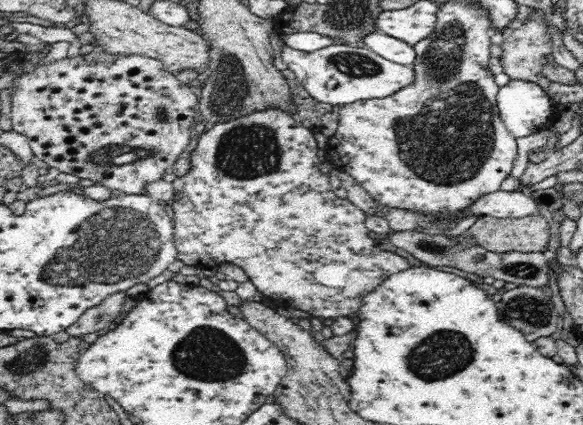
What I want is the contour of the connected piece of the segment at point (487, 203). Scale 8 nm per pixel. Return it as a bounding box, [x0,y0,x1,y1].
[459,191,538,218]

